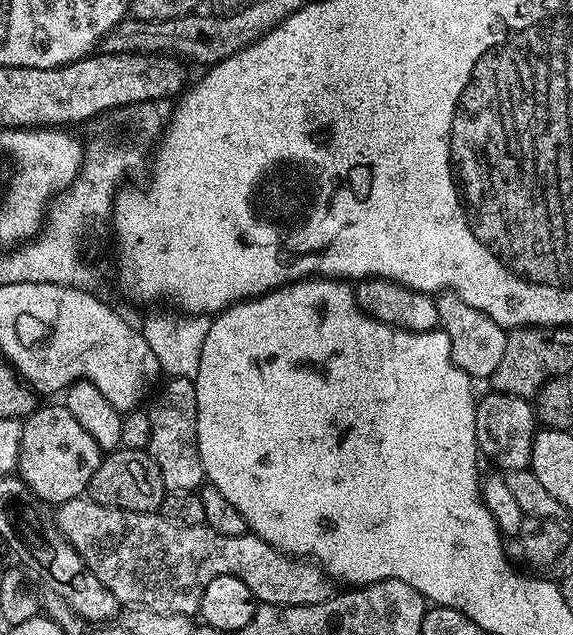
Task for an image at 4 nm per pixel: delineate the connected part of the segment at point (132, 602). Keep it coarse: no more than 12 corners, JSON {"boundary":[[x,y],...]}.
{"boundary":[[81,497],[56,527],[124,607],[195,616],[214,577],[326,601],[315,562]]}

